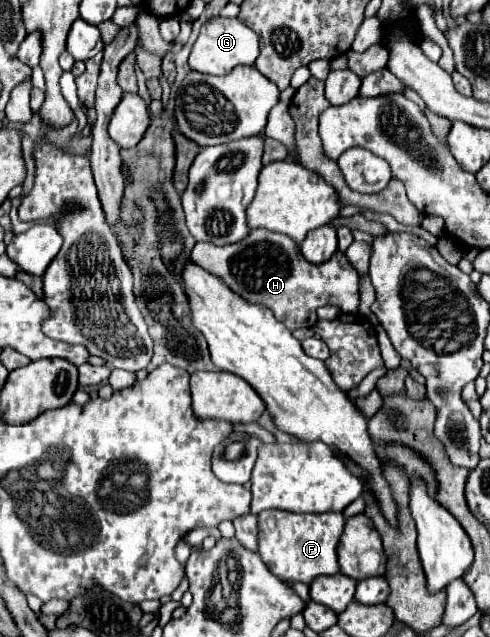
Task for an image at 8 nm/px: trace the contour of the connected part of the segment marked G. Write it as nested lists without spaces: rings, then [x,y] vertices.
[[[211,17],[207,23],[203,23],[201,33],[193,45],[193,51],[189,55],[189,67],[207,75],[227,75],[237,65],[253,65],[257,55],[259,39],[247,25],[243,25],[239,19]]]

